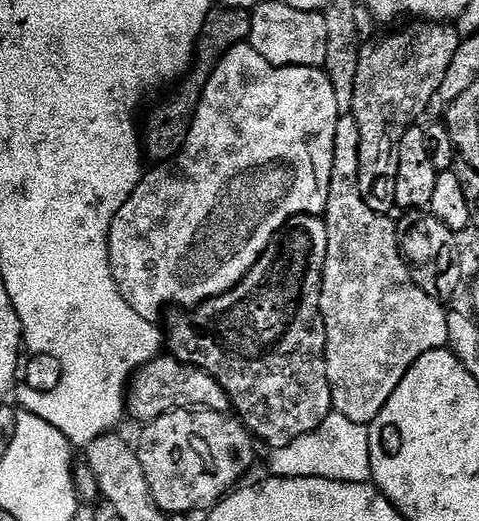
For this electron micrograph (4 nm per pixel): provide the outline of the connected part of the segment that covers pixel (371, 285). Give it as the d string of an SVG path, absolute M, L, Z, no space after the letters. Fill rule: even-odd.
M354 114L340 115L337 137L333 137L333 177L329 185L329 201L325 218L329 233L329 249L323 270L321 317L327 334L327 376L331 386L331 406L354 423L369 425L385 409L389 397L401 385L405 373L425 353L441 351L448 346L448 308L413 281L411 268L403 257L401 231L394 218L373 213L359 188L361 165L361 129Z

